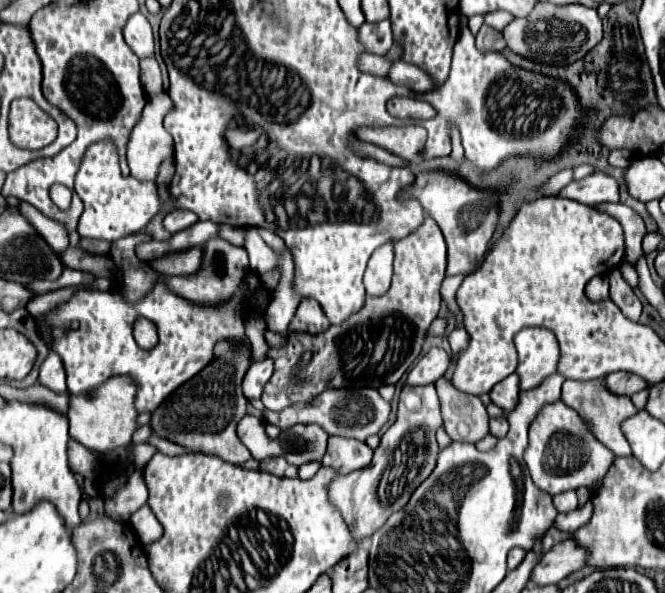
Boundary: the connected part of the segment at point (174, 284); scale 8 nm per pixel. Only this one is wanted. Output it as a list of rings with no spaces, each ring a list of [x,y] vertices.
[[[210,238],[204,246],[204,252],[202,252],[200,270],[194,274],[188,274],[188,276],[172,276],[168,286],[176,294],[184,296],[190,302],[216,306],[216,304],[232,298],[238,292],[238,284],[242,282],[246,272],[248,272],[248,254],[244,248],[232,246],[230,242],[226,242],[222,238]]]

